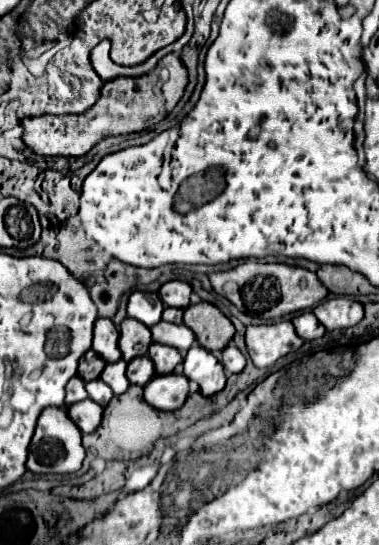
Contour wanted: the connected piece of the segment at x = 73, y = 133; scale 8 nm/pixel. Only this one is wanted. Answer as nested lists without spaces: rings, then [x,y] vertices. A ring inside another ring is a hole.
[[[167,54],[149,74],[143,74],[139,78],[119,76],[105,82],[97,104],[83,114],[45,114],[37,118],[25,118],[21,122],[23,144],[39,156],[85,156],[105,136],[141,132],[147,128],[149,120],[163,120],[181,100],[187,82],[187,68],[183,66],[181,58],[177,54]]]

